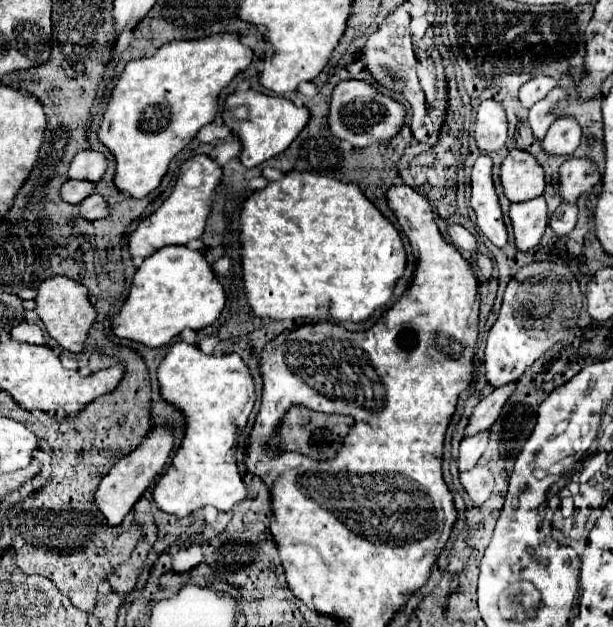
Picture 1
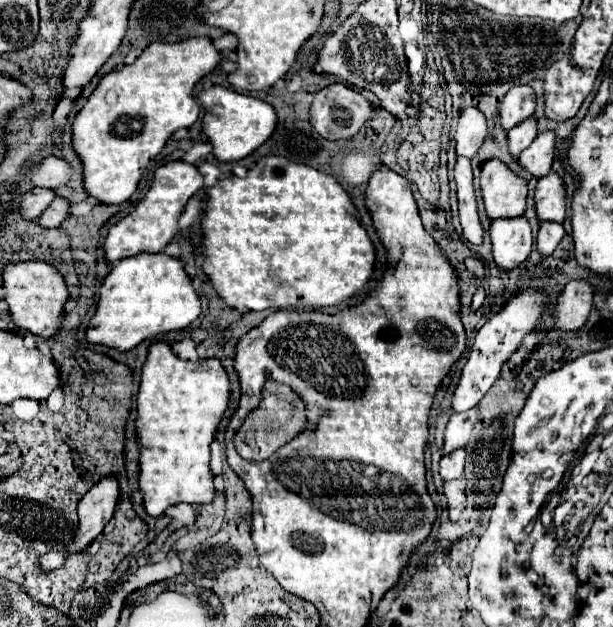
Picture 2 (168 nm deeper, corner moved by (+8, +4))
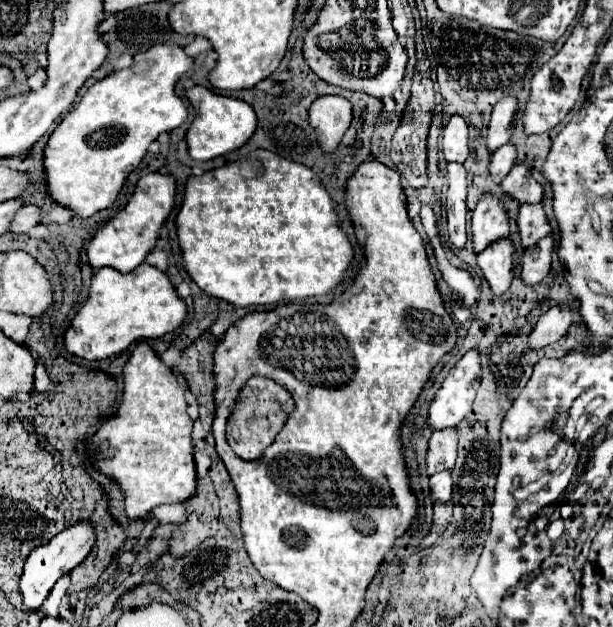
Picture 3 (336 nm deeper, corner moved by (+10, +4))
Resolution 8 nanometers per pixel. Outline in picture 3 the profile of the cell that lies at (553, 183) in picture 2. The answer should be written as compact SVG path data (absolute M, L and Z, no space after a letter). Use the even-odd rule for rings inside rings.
M537 202L533 206L521 206L517 224L519 224L521 242L525 248L535 246L541 238L545 238L553 232L549 218L545 214L545 208L543 208L543 202Z

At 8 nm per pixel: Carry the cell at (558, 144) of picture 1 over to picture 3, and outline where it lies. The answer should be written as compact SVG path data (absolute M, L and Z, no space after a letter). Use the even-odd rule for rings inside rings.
M517 162L511 168L511 172L505 176L501 186L511 198L519 200L521 204L525 204L525 202L539 202L543 198L543 184L537 182L531 176L529 166L525 162Z

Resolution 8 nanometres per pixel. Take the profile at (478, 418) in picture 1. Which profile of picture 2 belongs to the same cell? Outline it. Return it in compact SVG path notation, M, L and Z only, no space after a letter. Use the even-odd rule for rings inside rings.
M477 408L467 410L463 414L451 414L451 418L447 422L447 428L445 428L443 456L451 454L457 448L463 448L469 442L469 436L471 436L471 430L477 422L477 416L479 416Z

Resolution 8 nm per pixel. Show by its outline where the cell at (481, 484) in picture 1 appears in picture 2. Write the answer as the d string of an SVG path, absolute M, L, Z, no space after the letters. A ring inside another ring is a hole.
M461 478L459 482L445 482L443 484L443 494L447 496L447 512L449 512L449 520L457 522L461 512L465 510L465 480Z

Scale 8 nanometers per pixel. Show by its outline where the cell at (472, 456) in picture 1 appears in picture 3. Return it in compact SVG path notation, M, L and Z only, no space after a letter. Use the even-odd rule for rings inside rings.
M441 470L441 472L433 474L429 478L429 488L431 488L431 496L435 500L449 502L451 500L451 492L453 492L453 476L451 476L451 470Z

